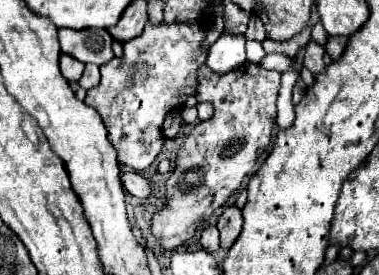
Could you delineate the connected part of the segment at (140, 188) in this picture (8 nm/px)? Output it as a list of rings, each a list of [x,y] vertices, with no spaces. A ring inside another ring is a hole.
[[[136,171],[122,173],[122,175],[120,175],[120,181],[122,181],[122,187],[124,187],[130,195],[134,195],[134,197],[138,197],[138,199],[144,199],[144,197],[150,195],[150,185],[148,185],[148,181],[146,181],[146,177],[144,177],[142,173],[136,173]]]

